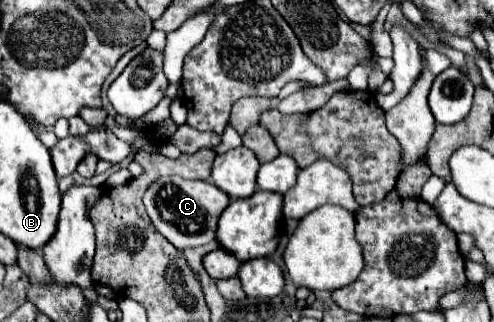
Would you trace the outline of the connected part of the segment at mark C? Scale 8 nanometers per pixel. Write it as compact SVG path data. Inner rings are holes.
M164 176L152 182L144 194L144 206L160 234L168 238L178 250L186 246L202 246L216 238L216 222L222 210L230 204L230 196L208 180L186 180L178 176Z

